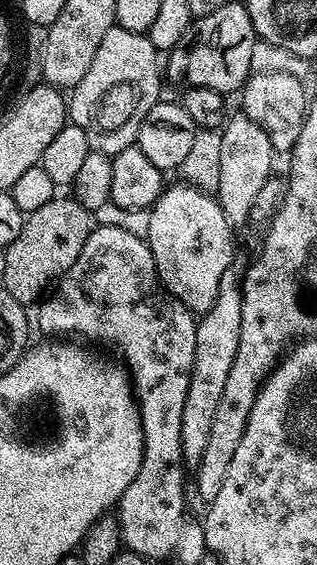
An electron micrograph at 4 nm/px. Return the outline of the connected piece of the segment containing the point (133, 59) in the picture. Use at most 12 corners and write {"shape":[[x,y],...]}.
{"shape":[[146,33],[105,39],[69,93],[96,153],[135,144],[160,100]]}

